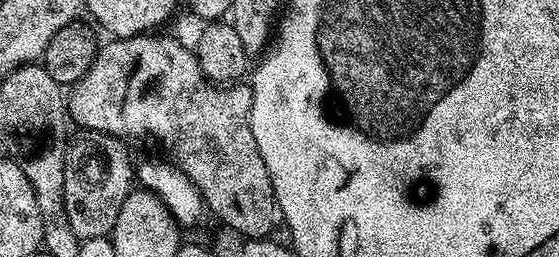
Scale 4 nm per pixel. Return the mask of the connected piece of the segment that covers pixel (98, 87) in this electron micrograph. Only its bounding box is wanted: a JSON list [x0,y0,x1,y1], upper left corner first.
[66,34,278,238]

